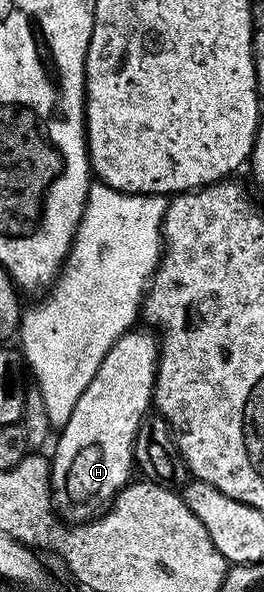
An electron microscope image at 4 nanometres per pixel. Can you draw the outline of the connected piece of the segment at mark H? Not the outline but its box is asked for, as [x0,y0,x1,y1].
[50,330,159,522]

